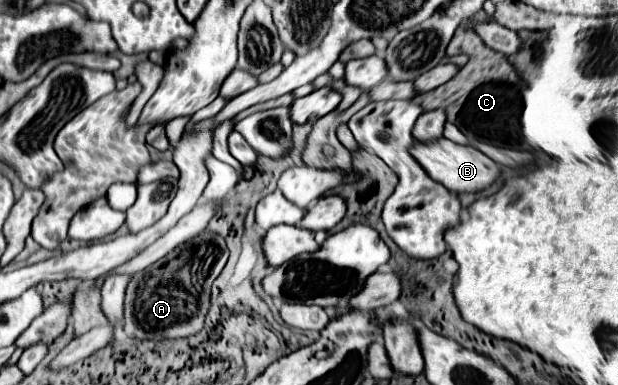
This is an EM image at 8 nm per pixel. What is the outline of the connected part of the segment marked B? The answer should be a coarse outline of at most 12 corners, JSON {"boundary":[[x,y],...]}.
{"boundary":[[445,137],[411,153],[453,193],[491,187],[501,167]]}

